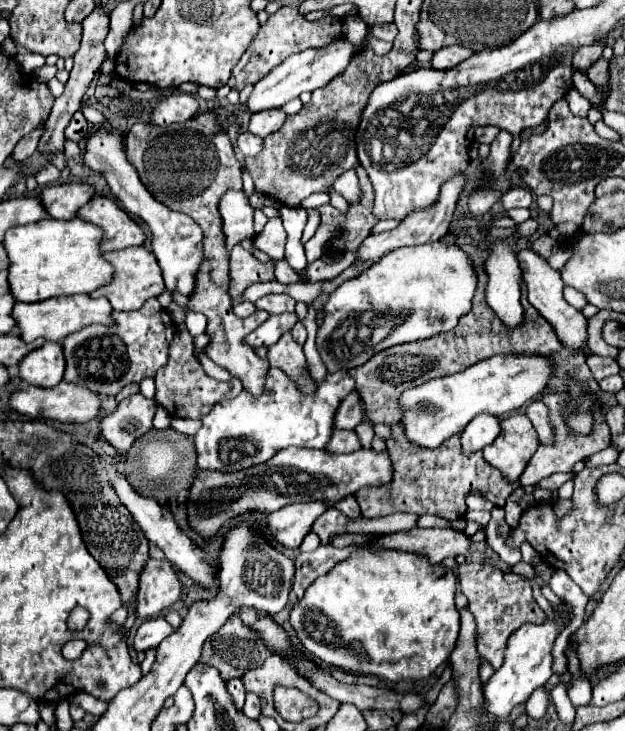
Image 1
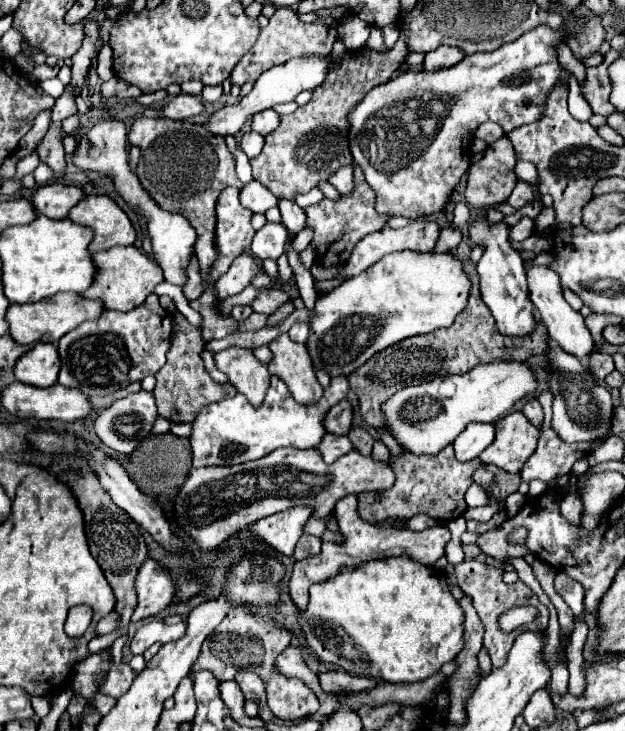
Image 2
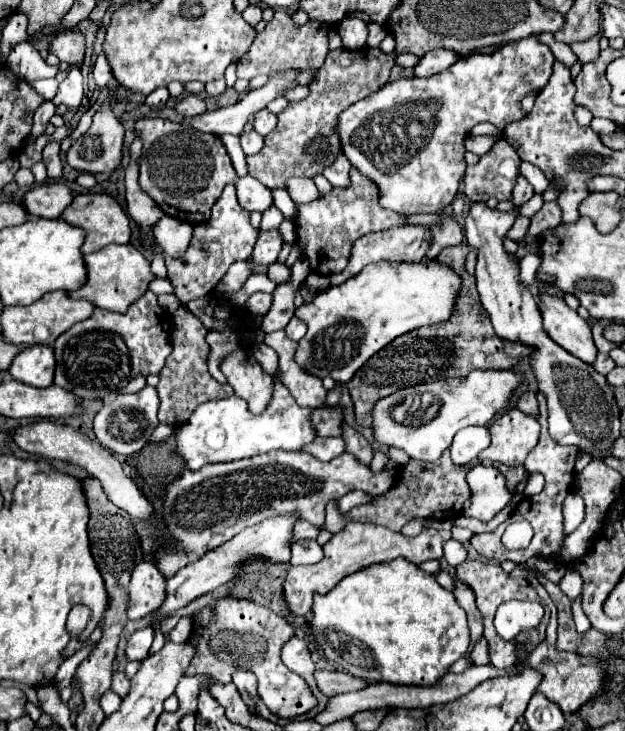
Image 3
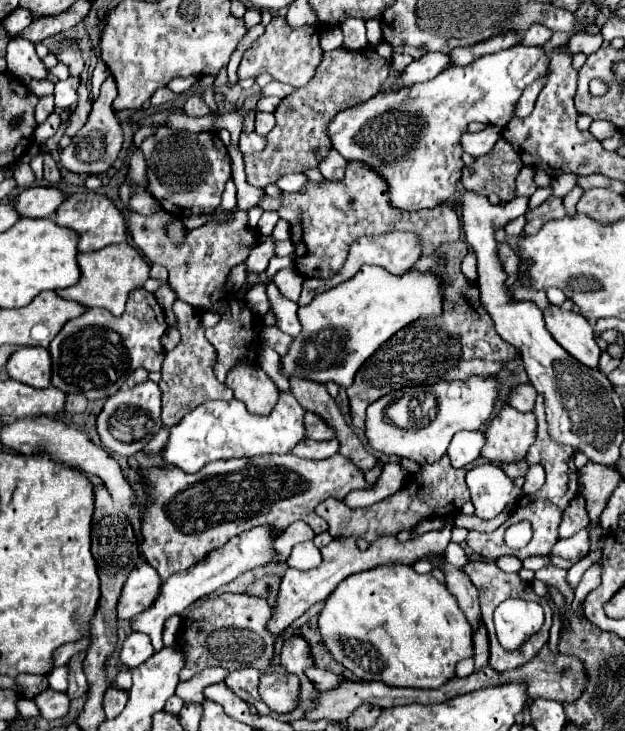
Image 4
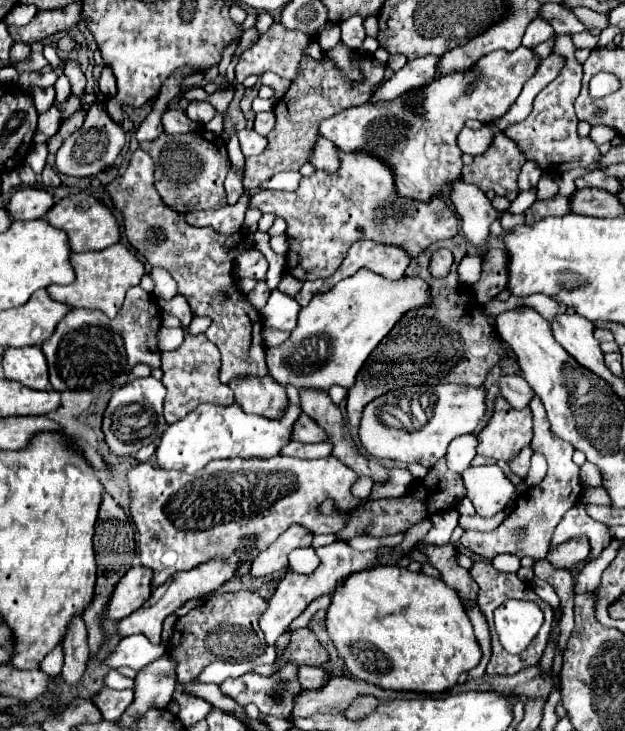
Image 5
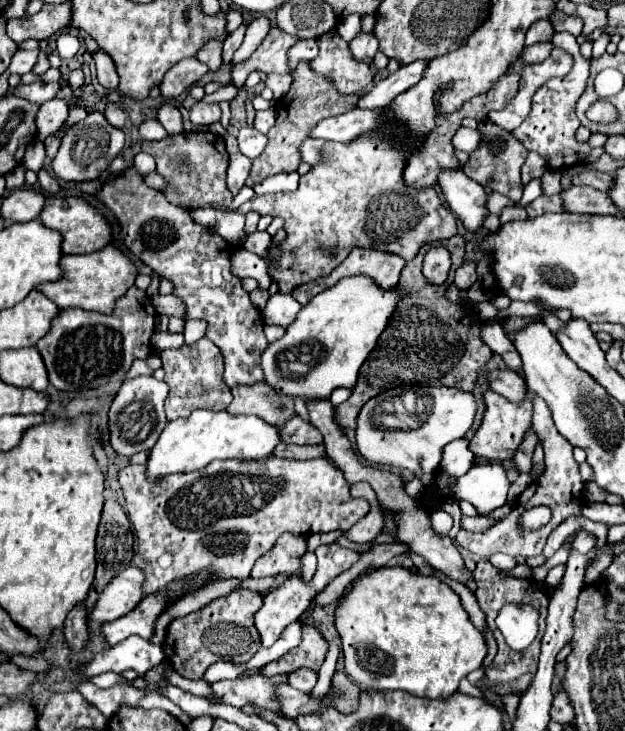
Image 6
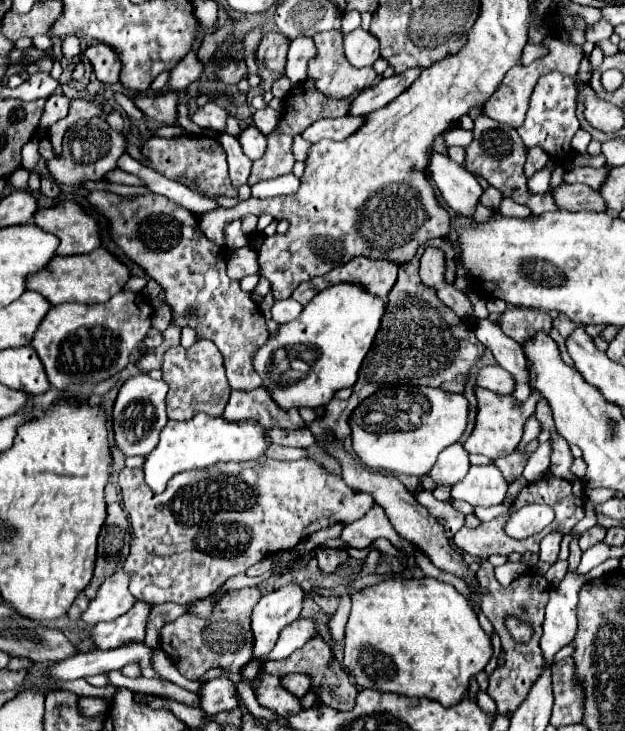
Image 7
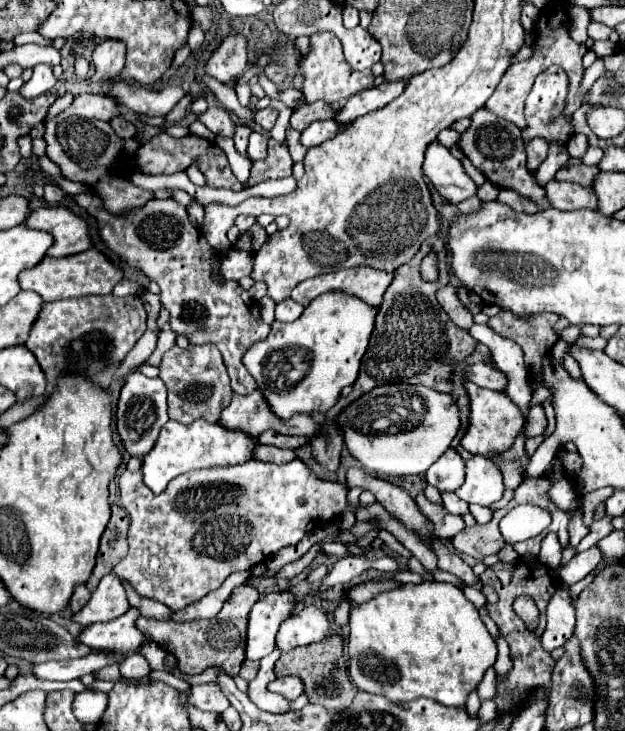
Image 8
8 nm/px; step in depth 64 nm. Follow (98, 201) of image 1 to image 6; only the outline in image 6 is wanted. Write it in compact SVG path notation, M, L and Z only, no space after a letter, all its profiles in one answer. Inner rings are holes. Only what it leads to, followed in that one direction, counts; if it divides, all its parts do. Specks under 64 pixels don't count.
M80 196L56 198L54 202L50 202L44 208L40 218L48 228L54 228L54 230L62 232L62 236L64 236L62 252L64 254L88 254L88 252L102 250L104 246L108 246L112 242L112 226L106 220L106 216Z

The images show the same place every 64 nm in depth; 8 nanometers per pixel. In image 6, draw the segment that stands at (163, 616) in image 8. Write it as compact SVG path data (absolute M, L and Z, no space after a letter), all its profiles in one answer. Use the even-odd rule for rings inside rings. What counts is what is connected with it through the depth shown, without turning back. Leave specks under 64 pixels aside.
M218 580L218 582L214 582L214 584L208 584L208 586L204 586L204 588L200 588L200 590L196 590L196 592L192 592L192 594L188 594L188 596L184 596L184 598L180 598L178 602L174 602L160 618L158 618L158 622L156 622L156 634L152 636L152 640L150 642L154 642L154 644L162 644L164 642L164 632L166 632L166 626L174 620L174 618L178 618L178 616L186 616L186 614L190 614L190 612L194 612L194 610L200 610L204 604L208 604L212 598L216 598L216 596L224 596L226 592L230 592L230 590L234 590L234 588L238 588L240 586L240 580L224 580L224 584Z

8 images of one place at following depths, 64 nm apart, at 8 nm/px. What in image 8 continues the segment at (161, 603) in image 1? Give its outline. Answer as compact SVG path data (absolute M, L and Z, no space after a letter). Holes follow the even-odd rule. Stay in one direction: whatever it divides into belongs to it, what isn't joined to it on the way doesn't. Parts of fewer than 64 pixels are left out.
M108 574L100 580L96 592L92 592L90 602L74 614L74 620L90 626L96 622L110 622L118 616L122 616L130 608L124 580L118 578L116 574Z

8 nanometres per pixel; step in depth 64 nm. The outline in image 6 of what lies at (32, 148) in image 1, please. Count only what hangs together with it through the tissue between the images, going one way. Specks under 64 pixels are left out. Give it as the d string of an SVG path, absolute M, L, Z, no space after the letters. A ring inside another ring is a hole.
M34 82L34 84L20 84L16 88L8 88L8 94L18 94L24 96L26 100L30 100L32 104L42 106L44 102L52 100L58 96L58 82L50 82L50 84L42 84L42 82Z

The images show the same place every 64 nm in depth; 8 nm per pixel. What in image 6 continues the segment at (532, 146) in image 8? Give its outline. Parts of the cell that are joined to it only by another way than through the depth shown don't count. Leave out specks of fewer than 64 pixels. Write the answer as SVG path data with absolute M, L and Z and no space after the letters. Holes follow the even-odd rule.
M530 152L522 166L522 184L528 184L534 178L540 178L544 172L546 172L544 160L540 160L540 156L536 156L536 152Z

